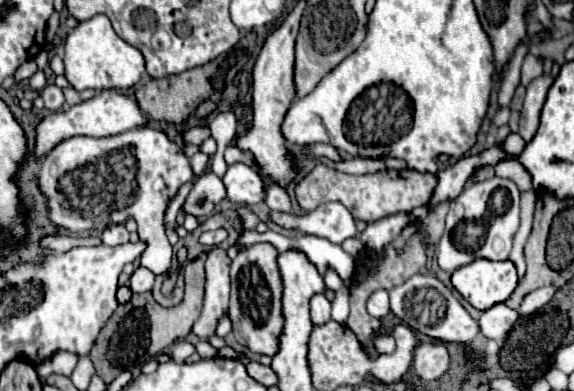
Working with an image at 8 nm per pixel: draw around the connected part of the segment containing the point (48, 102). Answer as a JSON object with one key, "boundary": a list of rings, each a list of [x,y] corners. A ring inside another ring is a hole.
{"boundary":[[[46,85],[46,87],[40,91],[40,97],[44,99],[44,107],[46,107],[48,111],[60,111],[62,105],[64,105],[62,89],[58,89],[56,85]]]}

